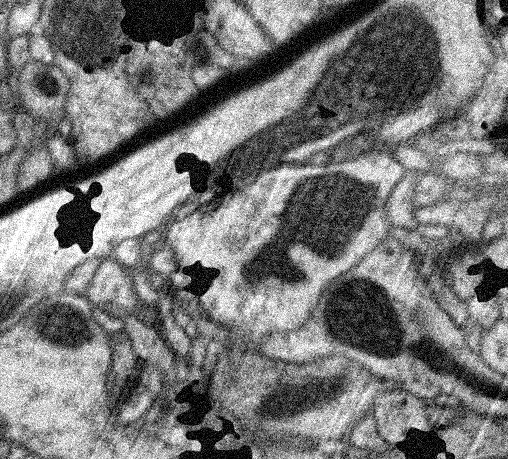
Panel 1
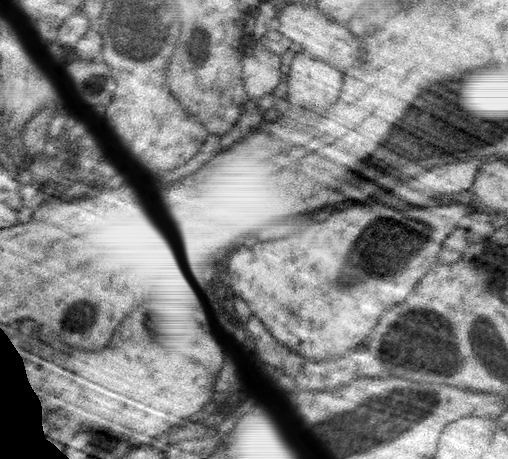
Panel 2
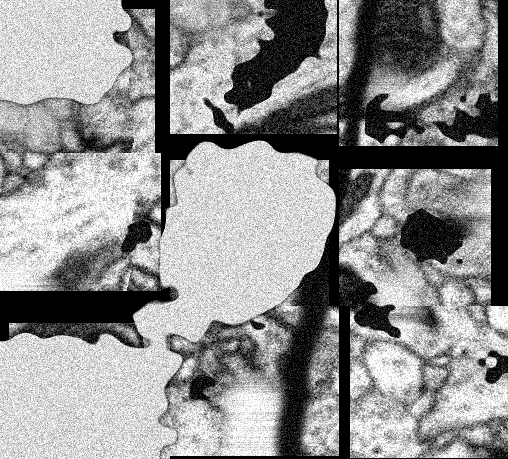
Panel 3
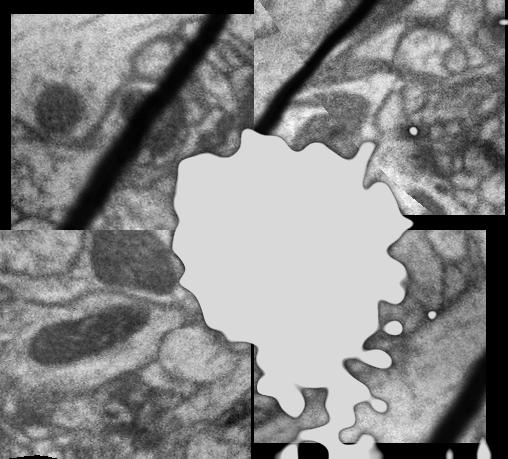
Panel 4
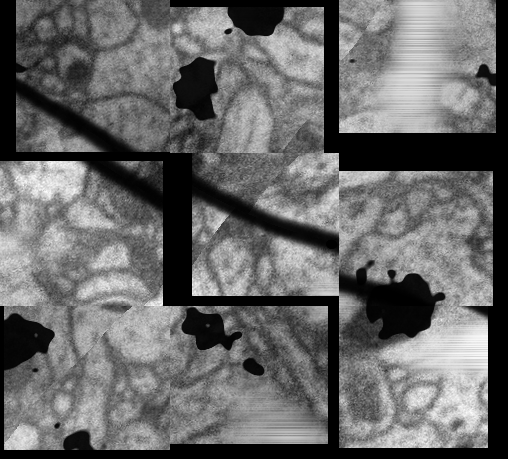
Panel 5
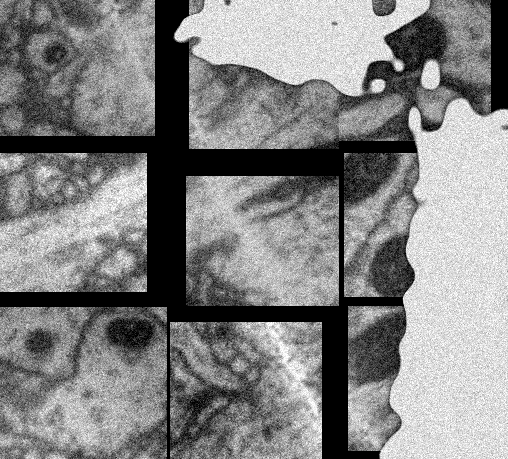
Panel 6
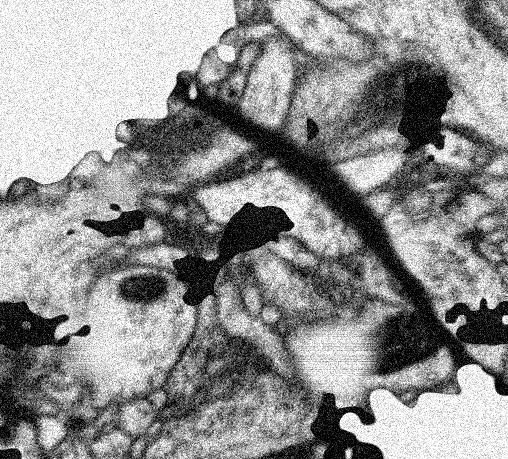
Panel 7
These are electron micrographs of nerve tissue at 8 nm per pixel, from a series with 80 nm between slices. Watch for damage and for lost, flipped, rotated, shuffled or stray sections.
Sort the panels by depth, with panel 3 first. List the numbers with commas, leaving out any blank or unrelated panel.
3, 1, 4, 2, 6, 7, 5

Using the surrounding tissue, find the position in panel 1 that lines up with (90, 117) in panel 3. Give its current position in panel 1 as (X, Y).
(84, 135)

